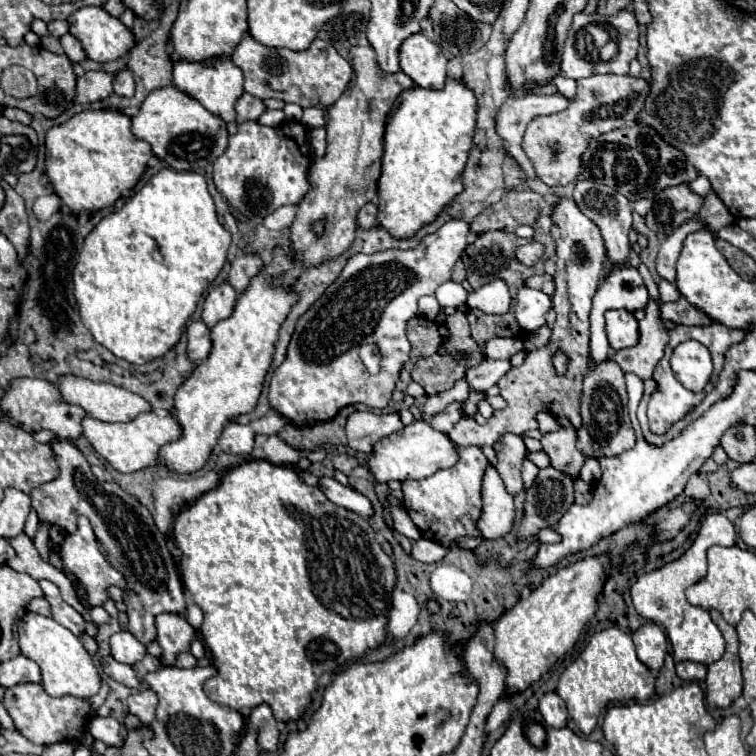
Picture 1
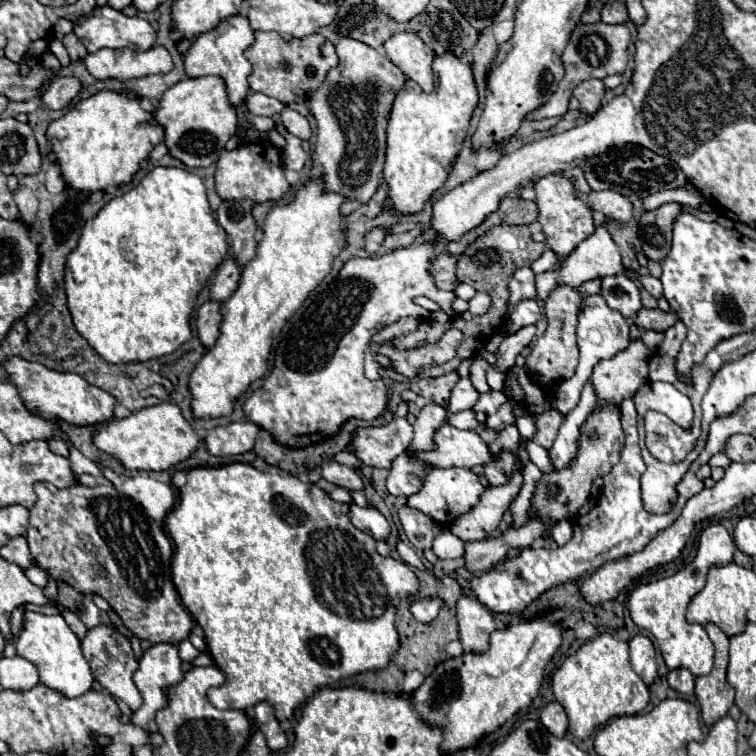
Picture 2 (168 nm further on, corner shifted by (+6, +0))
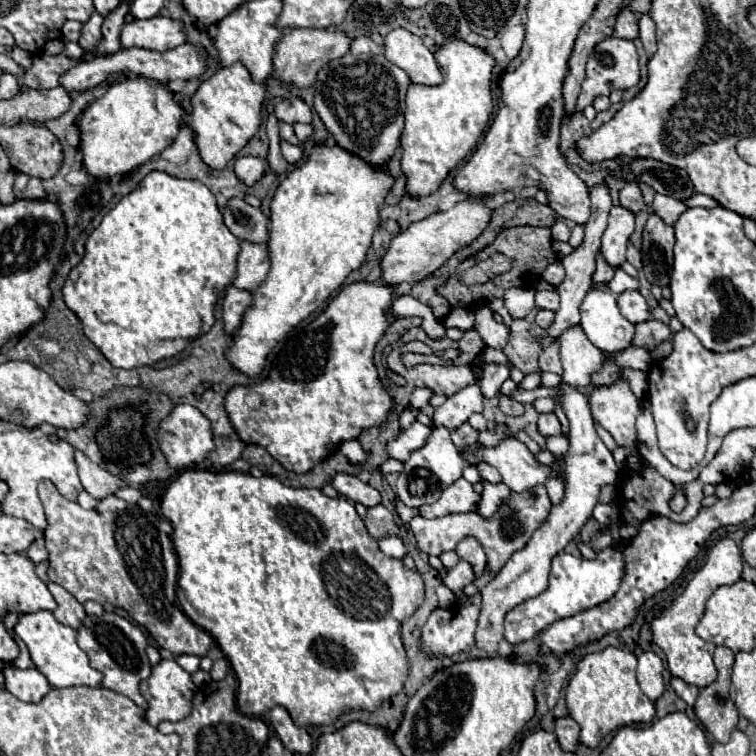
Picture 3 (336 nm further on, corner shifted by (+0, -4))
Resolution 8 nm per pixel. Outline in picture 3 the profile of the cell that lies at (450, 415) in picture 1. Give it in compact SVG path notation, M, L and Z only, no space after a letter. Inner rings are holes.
M486 363L482 367L482 377L476 381L476 385L480 387L482 395L486 399L492 399L498 391L504 379L510 377L510 369L506 365L498 365L498 363Z

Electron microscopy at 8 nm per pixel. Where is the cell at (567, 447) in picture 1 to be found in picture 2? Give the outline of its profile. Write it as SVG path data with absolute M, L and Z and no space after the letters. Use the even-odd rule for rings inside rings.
M548 409L540 415L534 415L536 433L532 435L532 441L546 447L546 449L550 449L556 435L558 435L558 429L560 429L562 421L564 421L564 417L558 411L552 411L552 409Z

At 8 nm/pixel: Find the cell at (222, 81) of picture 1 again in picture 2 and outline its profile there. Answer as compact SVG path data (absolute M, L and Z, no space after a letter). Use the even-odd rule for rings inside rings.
M234 15L224 21L220 21L214 29L198 35L186 53L184 67L188 77L202 77L202 75L218 75L226 81L228 87L228 99L232 105L240 105L240 101L248 95L248 75L252 73L252 63L244 55L246 49L254 43L254 29L250 27L250 21L244 15Z

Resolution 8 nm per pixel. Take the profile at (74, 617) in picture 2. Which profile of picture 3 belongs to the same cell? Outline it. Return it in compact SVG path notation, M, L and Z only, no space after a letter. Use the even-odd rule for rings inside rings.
M48 583L48 591L52 593L52 597L56 599L58 607L54 611L54 617L62 623L62 625L68 625L72 629L78 629L82 627L82 619L86 619L86 613L84 613L84 607L60 585L56 583Z

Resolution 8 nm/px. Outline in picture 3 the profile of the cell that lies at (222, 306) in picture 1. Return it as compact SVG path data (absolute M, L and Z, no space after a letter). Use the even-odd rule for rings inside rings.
M242 241L240 247L242 249L238 253L236 277L234 277L232 285L242 291L254 291L270 269L268 249L266 249L266 245L256 245L256 243L248 243L248 241Z

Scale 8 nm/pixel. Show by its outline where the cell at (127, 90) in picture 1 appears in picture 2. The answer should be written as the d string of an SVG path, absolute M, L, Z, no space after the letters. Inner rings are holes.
M156 45L148 51L132 51L132 49L100 49L88 53L84 59L88 73L96 79L136 79L148 75L164 75L170 73L174 63L172 55Z

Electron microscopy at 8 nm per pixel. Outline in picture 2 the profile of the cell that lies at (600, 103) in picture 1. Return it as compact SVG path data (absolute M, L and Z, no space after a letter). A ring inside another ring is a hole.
M588 79L580 83L574 91L574 97L580 101L580 111L594 115L600 109L600 101L606 93L606 87L600 79Z

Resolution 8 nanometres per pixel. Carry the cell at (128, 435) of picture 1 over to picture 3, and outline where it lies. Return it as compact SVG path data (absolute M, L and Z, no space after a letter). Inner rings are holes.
M176 405L172 409L172 413L160 421L156 439L158 439L158 445L160 445L168 465L176 467L176 469L202 463L208 457L208 453L214 449L210 421L192 405Z

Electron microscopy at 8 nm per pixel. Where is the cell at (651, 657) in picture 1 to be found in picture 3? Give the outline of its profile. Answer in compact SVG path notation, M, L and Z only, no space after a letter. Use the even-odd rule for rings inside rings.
M644 651L638 655L638 683L650 701L656 701L664 693L662 671L664 663L654 651Z

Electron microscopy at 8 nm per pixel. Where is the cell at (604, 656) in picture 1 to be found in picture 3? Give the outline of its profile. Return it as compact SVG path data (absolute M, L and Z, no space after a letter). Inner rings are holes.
M606 647L598 653L584 655L576 663L576 673L570 677L568 687L564 689L564 697L566 697L570 717L580 725L580 743L584 743L592 749L618 727L632 725L632 723L650 723L654 719L654 703L642 693L642 689L636 681L636 655L632 651L620 649L620 647Z

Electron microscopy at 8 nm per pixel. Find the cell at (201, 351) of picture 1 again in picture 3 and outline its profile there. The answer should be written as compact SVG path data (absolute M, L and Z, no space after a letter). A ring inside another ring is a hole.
M228 287L222 301L222 321L224 321L224 331L228 335L232 335L240 327L242 313L250 303L252 303L252 295L248 291Z

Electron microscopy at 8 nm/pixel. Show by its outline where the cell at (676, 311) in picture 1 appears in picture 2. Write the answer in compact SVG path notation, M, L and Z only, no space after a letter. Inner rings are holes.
M640 309L634 319L634 323L640 329L654 329L654 331L666 331L676 321L678 321L678 317L672 311L664 313L660 309Z

